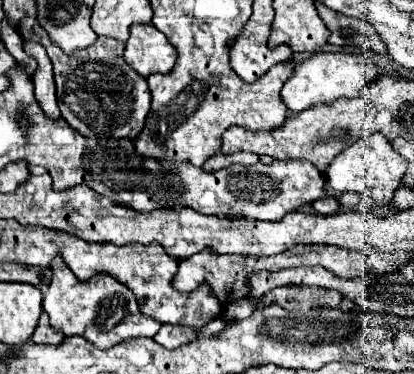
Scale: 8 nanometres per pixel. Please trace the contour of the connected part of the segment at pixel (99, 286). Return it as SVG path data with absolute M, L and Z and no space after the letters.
M56 257L54 259L54 279L44 291L42 307L50 317L50 325L56 331L62 331L64 337L80 335L94 343L98 349L110 349L118 345L124 339L130 337L154 337L160 329L160 323L142 315L138 309L138 303L134 301L134 293L126 289L122 283L118 283L110 275L96 275L92 281L84 283L74 277L74 273L68 269L64 271L66 263Z

